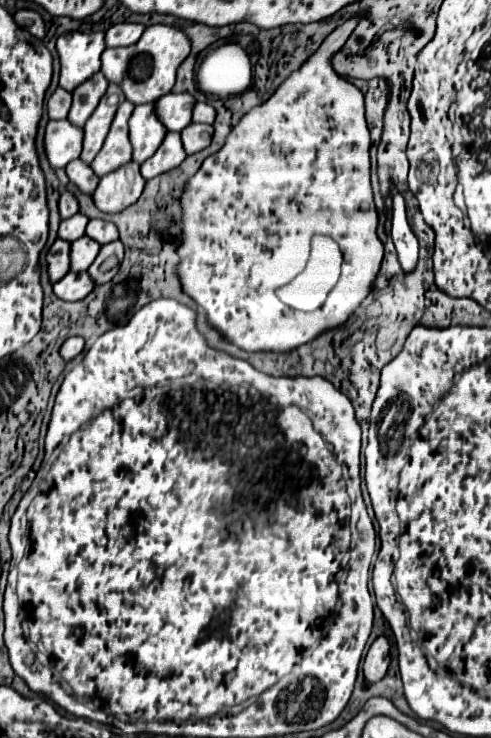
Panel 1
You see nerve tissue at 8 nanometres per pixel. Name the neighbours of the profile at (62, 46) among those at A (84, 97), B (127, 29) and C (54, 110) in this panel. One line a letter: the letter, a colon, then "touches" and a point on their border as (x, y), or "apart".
A: touches (86, 79)
B: touches (104, 39)
C: touches (65, 89)

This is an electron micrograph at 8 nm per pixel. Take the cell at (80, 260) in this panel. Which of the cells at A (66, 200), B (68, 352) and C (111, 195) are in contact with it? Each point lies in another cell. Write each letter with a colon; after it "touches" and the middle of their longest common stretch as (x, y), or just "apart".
A: apart
B: apart
C: apart

